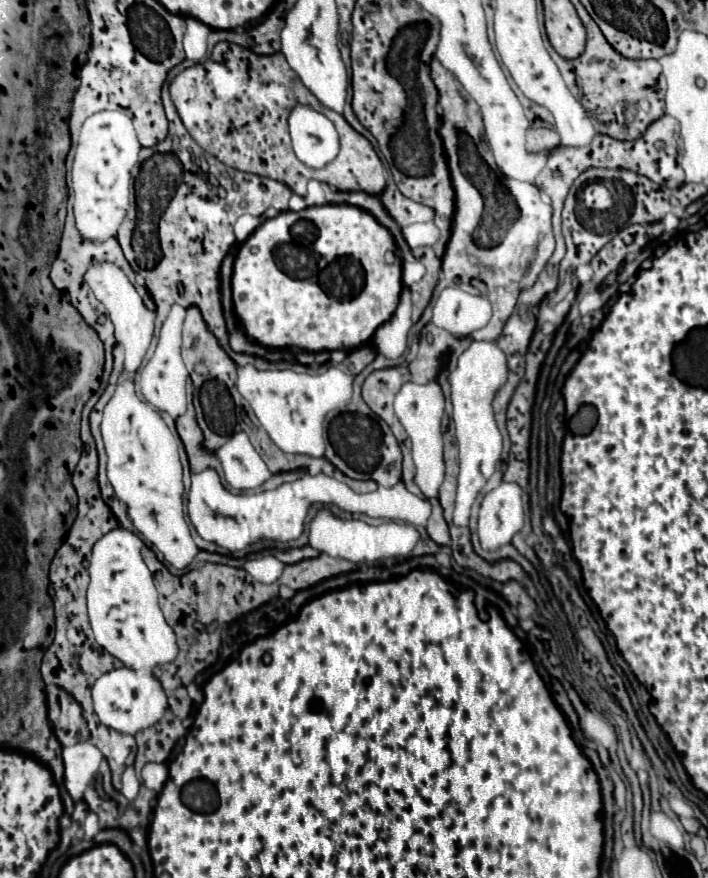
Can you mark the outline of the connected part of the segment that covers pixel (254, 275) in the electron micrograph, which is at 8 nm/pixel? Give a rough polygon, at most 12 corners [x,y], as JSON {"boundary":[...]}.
{"boundary":[[370,213],[266,219],[232,301],[268,349],[350,351],[402,291]]}

